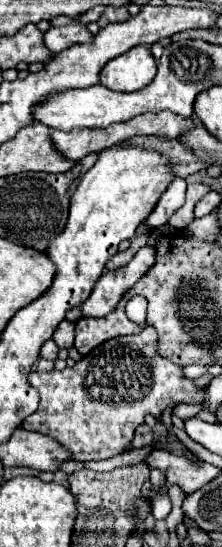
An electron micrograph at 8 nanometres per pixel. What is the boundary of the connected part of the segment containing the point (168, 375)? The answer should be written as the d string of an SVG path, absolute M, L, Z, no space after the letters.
M144 327L144 331L138 335L116 337L98 345L86 357L82 357L82 361L78 361L72 369L68 367L64 371L52 369L46 373L32 371L28 383L40 393L40 407L36 413L24 419L22 427L56 439L72 453L74 461L94 461L94 459L114 457L124 449L128 449L136 427L144 423L146 415L158 419L166 407L178 403L196 405L202 403L204 397L202 387L198 387L192 379L184 377L180 365L172 363L170 359L158 353L158 333L152 327Z

